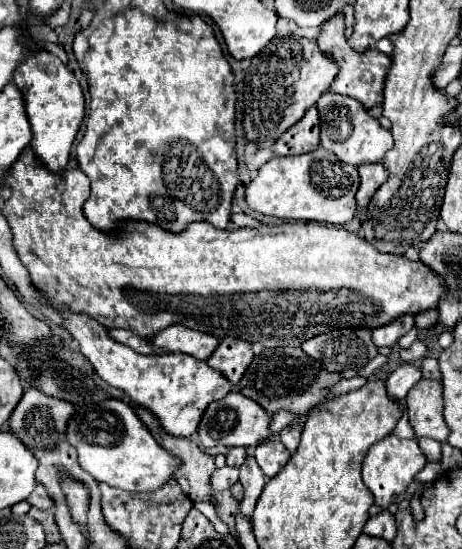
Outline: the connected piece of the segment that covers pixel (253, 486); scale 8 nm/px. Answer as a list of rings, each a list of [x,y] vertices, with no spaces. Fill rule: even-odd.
[[[253,451],[247,453],[247,461],[241,465],[241,475],[239,475],[239,481],[245,489],[245,495],[239,503],[239,511],[243,517],[251,519],[253,515],[253,509],[255,509],[255,503],[265,487],[265,475],[263,471],[257,467],[257,461],[253,457]]]

